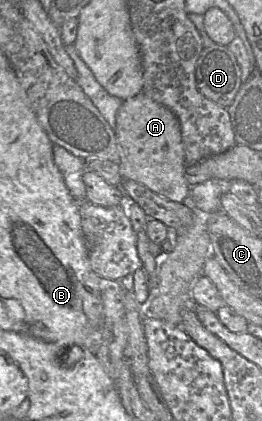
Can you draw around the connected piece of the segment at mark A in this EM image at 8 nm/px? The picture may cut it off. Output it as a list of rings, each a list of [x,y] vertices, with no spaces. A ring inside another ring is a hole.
[[[144,92],[122,102],[116,114],[115,135],[120,149],[120,173],[163,198],[191,206],[190,186],[185,179],[185,150],[180,123],[166,106]]]

